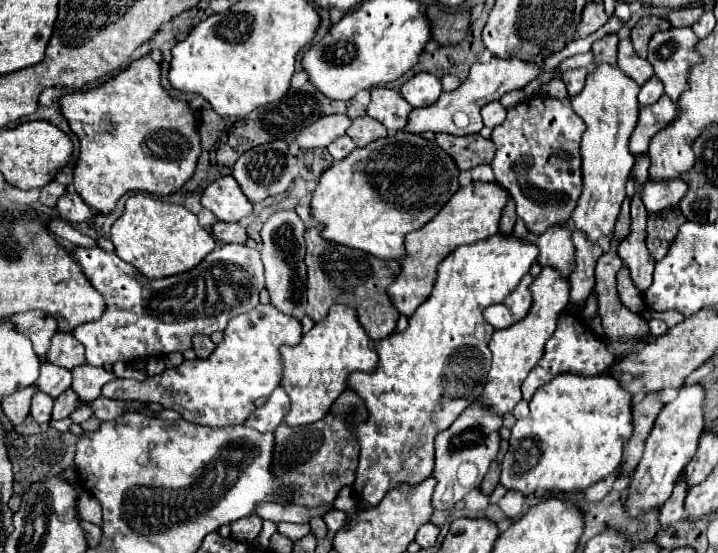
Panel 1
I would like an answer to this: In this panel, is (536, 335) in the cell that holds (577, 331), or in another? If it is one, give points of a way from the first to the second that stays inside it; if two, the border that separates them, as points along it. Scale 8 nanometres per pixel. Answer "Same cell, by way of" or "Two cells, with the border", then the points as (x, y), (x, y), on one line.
Two cells, with the border (523, 400), (521, 392), (522, 383), (530, 374), (530, 371), (540, 362), (548, 339), (552, 337), (557, 329), (560, 315), (566, 311)

